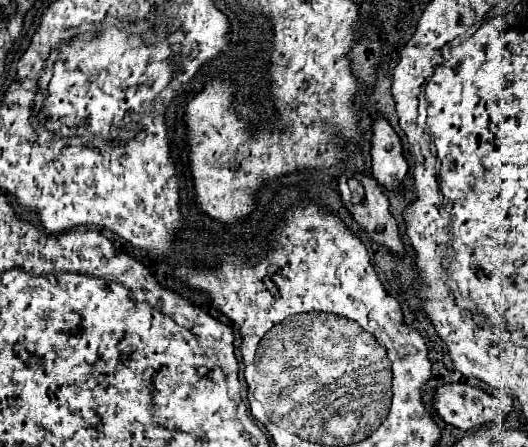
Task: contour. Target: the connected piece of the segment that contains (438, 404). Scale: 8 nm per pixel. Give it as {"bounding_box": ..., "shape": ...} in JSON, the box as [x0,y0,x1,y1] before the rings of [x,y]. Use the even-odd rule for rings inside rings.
{"bounding_box":[433,384,512,430],"shape":[[[443,384],[435,388],[433,396],[433,408],[439,412],[439,416],[461,430],[473,430],[481,427],[481,424],[489,422],[503,423],[508,413],[512,410],[512,399],[506,394],[499,394],[500,399],[481,390],[473,388],[469,384]]]}

